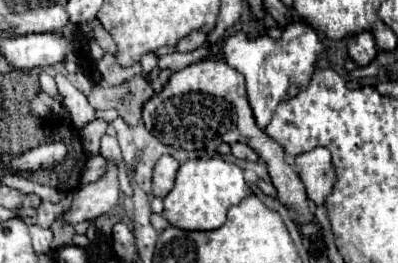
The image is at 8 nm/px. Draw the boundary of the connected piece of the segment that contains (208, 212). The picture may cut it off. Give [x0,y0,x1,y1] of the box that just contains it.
[161,157,251,231]

